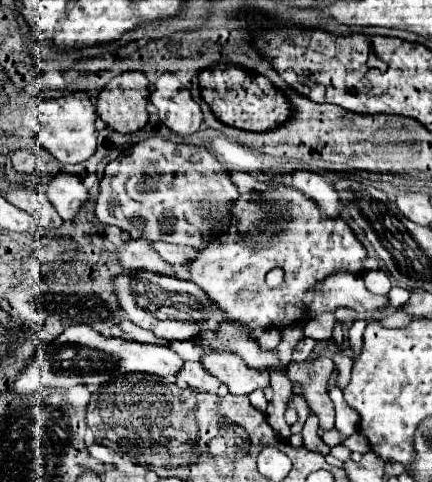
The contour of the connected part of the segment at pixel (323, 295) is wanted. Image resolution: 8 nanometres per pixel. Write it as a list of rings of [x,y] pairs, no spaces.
[[[334,273],[312,289],[312,307],[308,307],[308,313],[310,317],[316,317],[324,311],[336,311],[340,307],[348,307],[356,313],[372,313],[386,305],[388,297],[370,293],[362,275]]]

